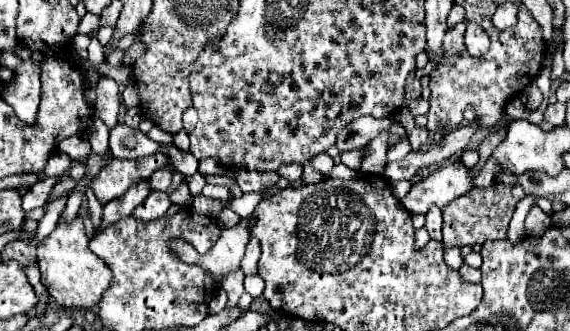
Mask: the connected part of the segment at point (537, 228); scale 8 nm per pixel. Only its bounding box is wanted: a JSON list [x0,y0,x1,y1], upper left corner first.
[526,207,552,235]

